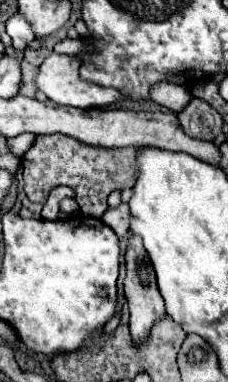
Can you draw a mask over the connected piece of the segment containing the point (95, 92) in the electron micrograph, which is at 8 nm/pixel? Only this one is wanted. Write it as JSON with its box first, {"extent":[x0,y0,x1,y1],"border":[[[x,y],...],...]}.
{"extent":[36,54,126,108],"border":[[[50,54],[36,76],[36,88],[42,90],[52,102],[62,104],[62,106],[74,106],[74,108],[92,108],[92,106],[108,106],[114,102],[126,100],[126,96],[116,90],[116,88],[104,88],[100,84],[90,84],[80,78],[80,66],[82,60],[78,56],[68,56],[68,54]]]}

